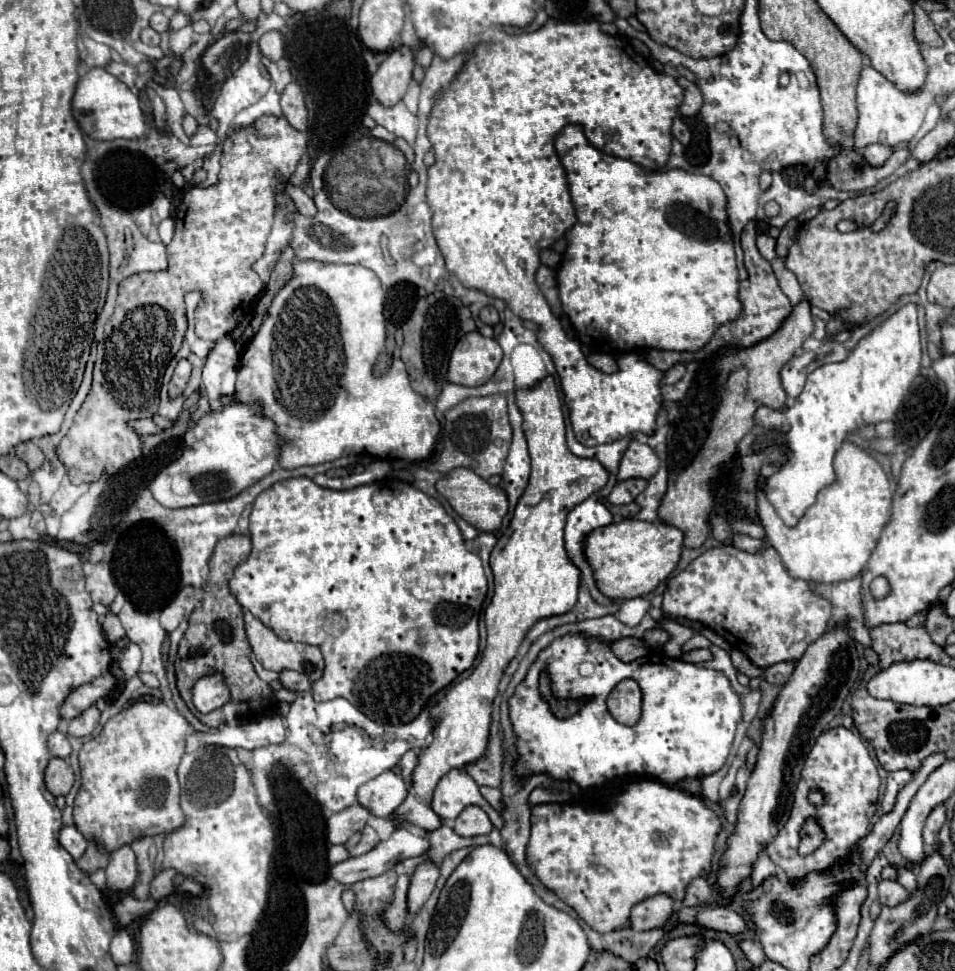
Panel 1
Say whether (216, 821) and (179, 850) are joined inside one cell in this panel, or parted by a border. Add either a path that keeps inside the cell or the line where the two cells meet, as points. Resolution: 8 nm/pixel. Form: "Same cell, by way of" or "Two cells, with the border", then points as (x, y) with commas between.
Same cell, by way of (222, 825), (218, 834)

